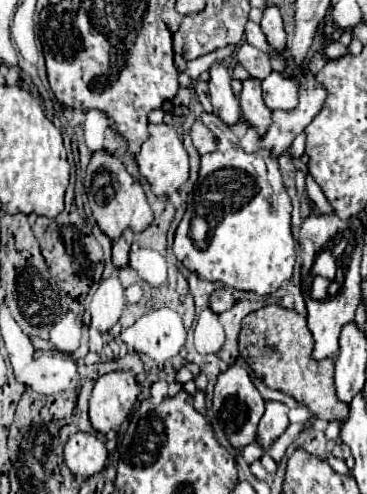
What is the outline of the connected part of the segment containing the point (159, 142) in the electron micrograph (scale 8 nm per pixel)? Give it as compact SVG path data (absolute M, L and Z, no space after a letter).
M148 124L148 140L142 144L136 162L140 166L140 174L150 182L152 192L158 196L168 196L176 192L188 180L188 152L182 146L182 140L174 126L170 124Z

